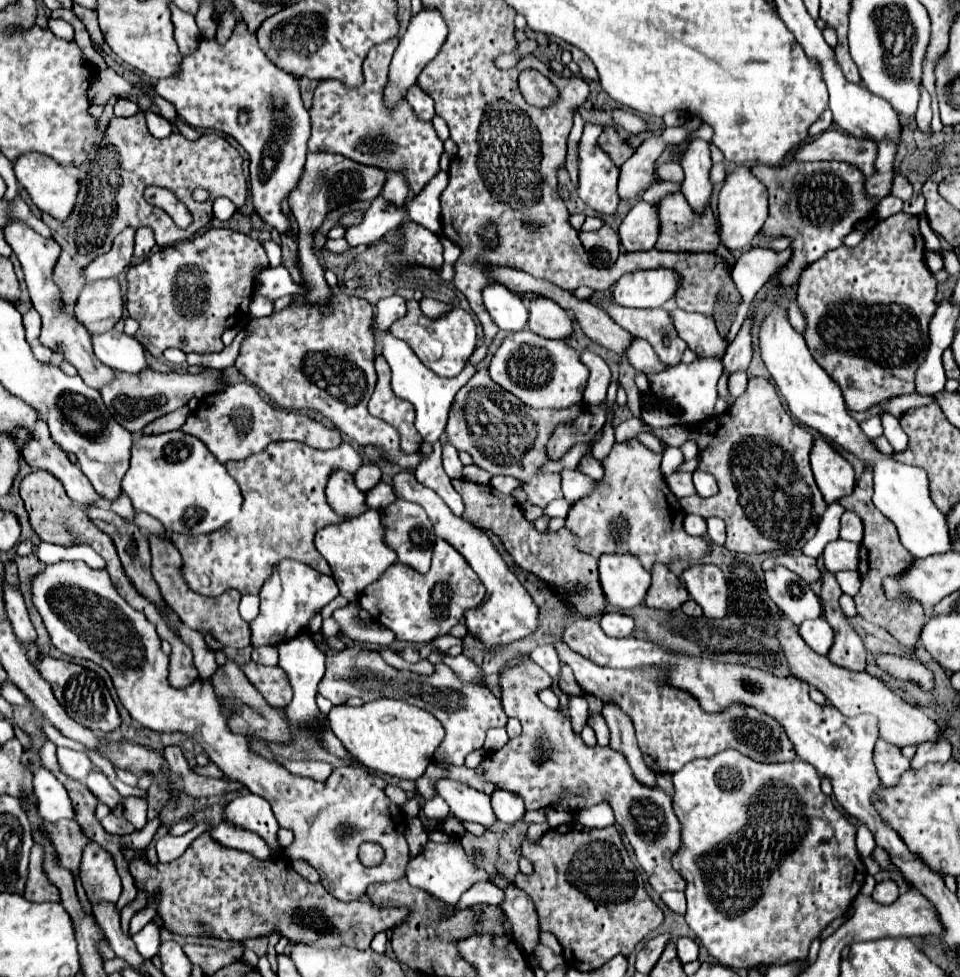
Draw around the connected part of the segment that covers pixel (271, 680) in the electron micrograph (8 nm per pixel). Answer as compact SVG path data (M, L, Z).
M250 661L242 671L272 707L284 707L292 701L292 687L282 667L266 667Z

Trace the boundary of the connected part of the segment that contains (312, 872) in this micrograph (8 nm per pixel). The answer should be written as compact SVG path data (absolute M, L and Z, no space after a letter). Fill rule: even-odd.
M298 859L296 863L292 863L292 867L304 877L304 879L308 879L310 883L318 883L320 881L320 877L318 877L318 871L310 865L310 863L304 863L302 859Z

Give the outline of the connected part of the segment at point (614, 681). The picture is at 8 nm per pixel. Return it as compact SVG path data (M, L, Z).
M556 641L554 647L558 657L572 667L576 681L584 691L594 693L602 701L618 703L624 713L632 717L644 763L654 773L676 773L694 757L710 757L724 749L736 749L760 763L786 763L796 759L796 751L784 727L770 715L764 715L764 711L756 711L756 707L732 703L732 707L720 713L708 713L690 693L666 685L666 671L662 667L640 667L636 671L598 667L574 653L564 641Z

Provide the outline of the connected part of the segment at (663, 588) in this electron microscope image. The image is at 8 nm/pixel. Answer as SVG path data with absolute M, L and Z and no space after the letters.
M656 563L656 567L652 567L650 573L652 573L652 583L644 599L648 607L672 611L678 609L688 599L684 583L664 563Z

